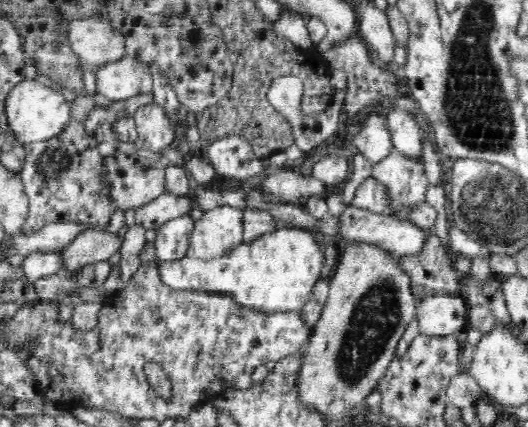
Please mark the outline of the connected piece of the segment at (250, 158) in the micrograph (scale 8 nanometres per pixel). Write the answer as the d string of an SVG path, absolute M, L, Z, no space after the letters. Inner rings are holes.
M228 136L227 138L218 139L215 140L213 143L210 143L209 147L207 148L207 161L209 161L212 167L215 169L216 174L231 179L240 179L243 182L255 182L255 179L259 180L259 177L262 180L269 174L270 171L265 170L265 167L263 167L263 163L261 162L261 160L263 160L263 158L259 158L254 154L251 143L249 143L249 141L243 139L242 137Z

